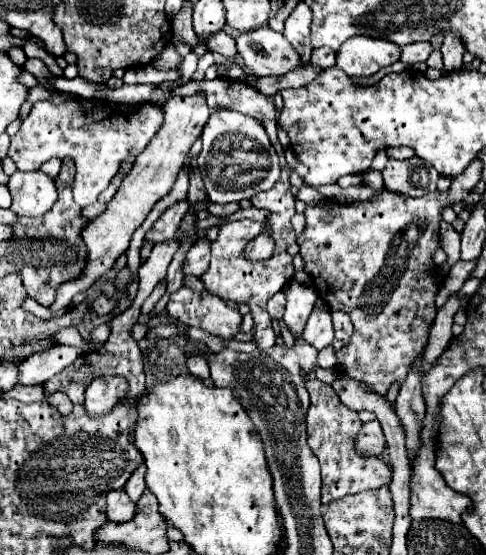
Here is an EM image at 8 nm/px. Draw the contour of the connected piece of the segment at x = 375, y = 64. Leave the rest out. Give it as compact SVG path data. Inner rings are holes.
M357 35L348 39L336 55L336 65L348 77L370 77L400 59L400 47L386 39Z

